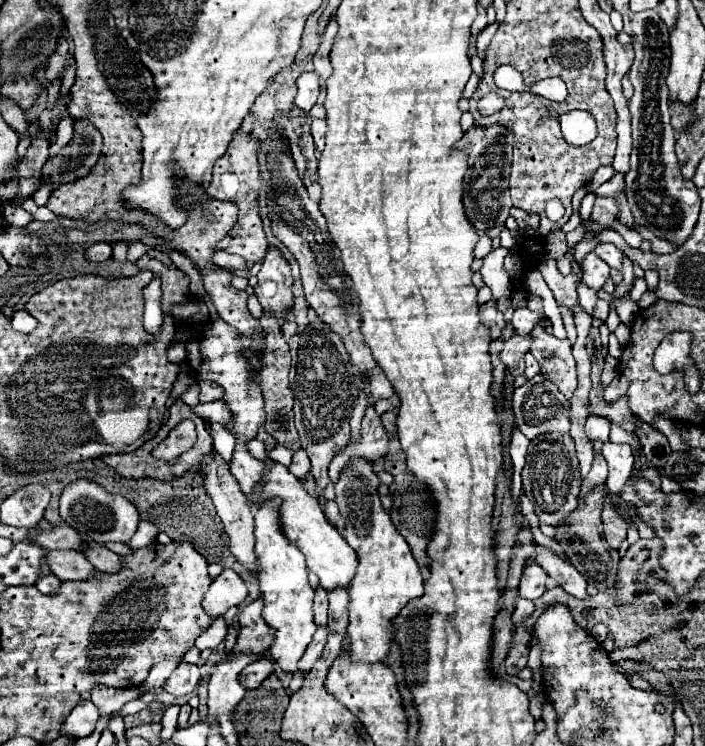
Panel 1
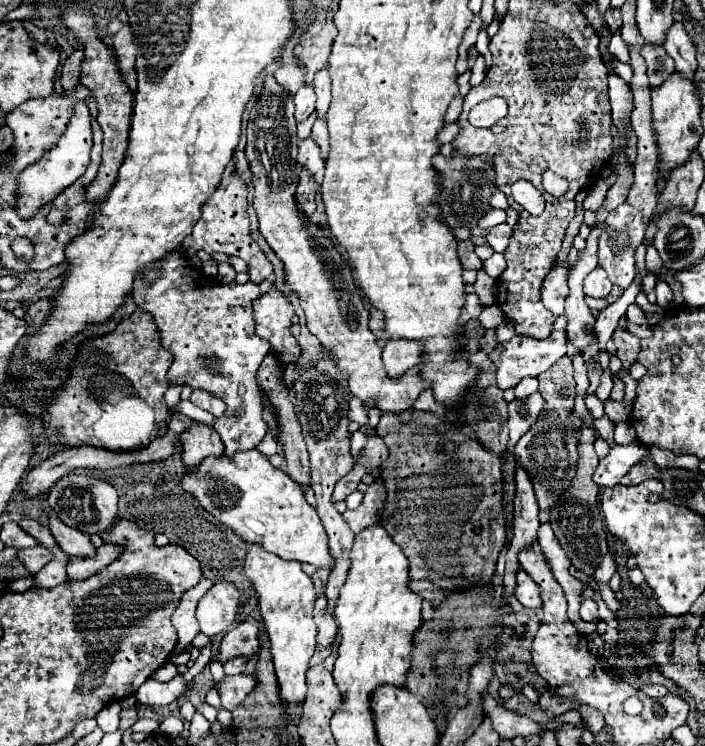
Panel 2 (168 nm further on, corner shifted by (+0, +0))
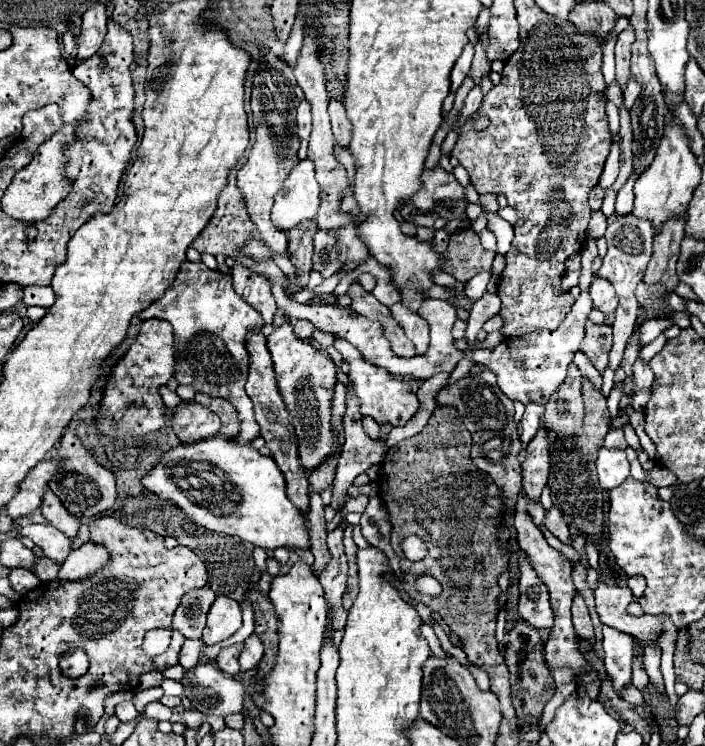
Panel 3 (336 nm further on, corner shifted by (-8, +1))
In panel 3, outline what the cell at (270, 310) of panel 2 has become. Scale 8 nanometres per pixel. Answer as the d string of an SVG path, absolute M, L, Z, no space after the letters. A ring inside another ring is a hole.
M282 312L274 316L272 328L274 330L268 336L268 350L272 354L278 388L290 412L290 422L298 436L300 462L304 464L306 470L314 470L324 458L328 458L334 452L330 426L330 402L336 384L334 362L330 360L330 356L324 356L320 350L312 348L306 340L300 340L294 334L294 324Z

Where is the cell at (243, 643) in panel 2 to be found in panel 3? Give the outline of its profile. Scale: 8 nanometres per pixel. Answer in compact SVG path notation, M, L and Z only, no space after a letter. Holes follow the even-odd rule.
M238 642L238 644L232 644L232 646L224 648L224 650L220 650L216 662L218 662L218 666L220 666L222 672L232 674L232 676L238 674L238 670L240 670L238 668L238 656L240 656L242 648L244 648L244 642Z

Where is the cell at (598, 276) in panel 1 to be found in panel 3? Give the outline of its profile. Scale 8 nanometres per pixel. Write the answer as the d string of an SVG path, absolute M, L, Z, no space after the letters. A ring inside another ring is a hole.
M596 276L592 280L592 286L590 286L590 296L592 296L592 302L598 310L602 310L604 314L610 314L616 310L618 306L618 296L616 296L616 290L612 288L612 284L606 280L606 278L600 278Z

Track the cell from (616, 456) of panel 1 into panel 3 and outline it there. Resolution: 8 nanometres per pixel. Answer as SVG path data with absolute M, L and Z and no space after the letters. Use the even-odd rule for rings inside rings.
M602 448L596 458L596 472L600 486L604 490L612 490L620 486L630 476L630 464L626 460L626 452Z

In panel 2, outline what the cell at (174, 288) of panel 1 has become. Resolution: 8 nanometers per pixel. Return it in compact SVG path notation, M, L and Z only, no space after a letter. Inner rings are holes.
M174 251L164 259L164 263L158 265L154 277L136 279L132 297L140 309L152 313L152 317L160 329L164 349L174 353L174 363L168 369L168 383L170 385L188 385L192 389L208 391L226 403L226 407L228 407L226 413L220 419L216 419L216 425L214 425L216 433L220 435L220 439L224 443L224 455L232 457L236 451L254 449L268 433L266 423L262 419L262 399L260 399L260 389L256 383L256 369L260 367L262 359L270 351L268 341L260 339L254 333L252 303L260 297L258 285L252 281L248 281L244 285L240 285L236 281L218 283L216 279L200 273L200 269L194 267L184 253Z

